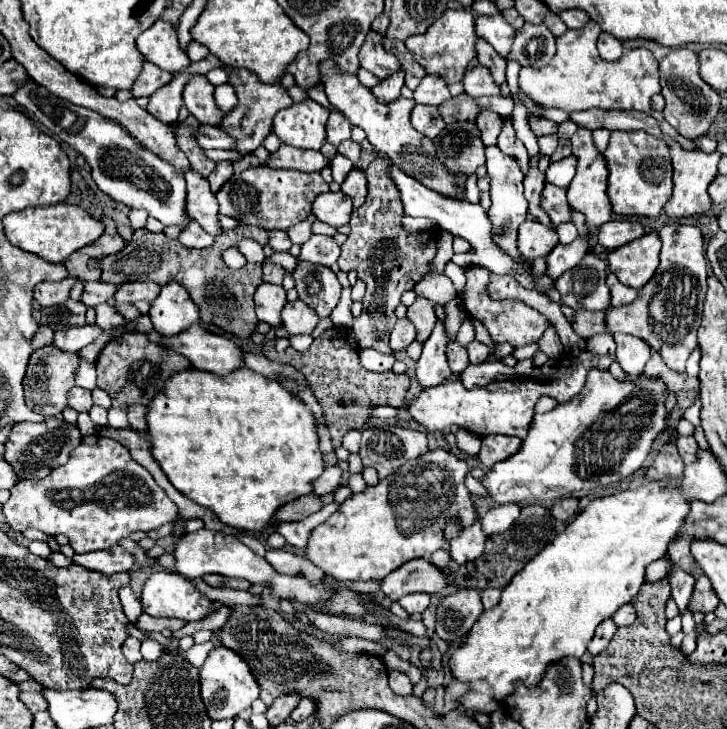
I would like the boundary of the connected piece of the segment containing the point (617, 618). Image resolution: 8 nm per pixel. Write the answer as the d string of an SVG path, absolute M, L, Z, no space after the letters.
M624 604L622 608L618 608L618 610L612 614L612 620L614 620L618 626L634 624L634 622L636 622L636 610L632 608L632 604Z

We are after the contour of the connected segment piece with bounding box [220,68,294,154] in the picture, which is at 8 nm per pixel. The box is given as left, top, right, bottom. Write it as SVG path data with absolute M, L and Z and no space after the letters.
M234 68L230 72L230 84L236 88L236 94L238 94L238 104L224 116L224 122L222 122L222 130L230 136L234 136L238 140L236 144L236 150L242 152L242 154L248 154L252 152L254 148L258 148L264 138L272 132L272 118L278 110L282 108L288 108L288 104L294 104L292 98L288 96L286 88L276 82L276 84L264 84L258 80L258 76L246 68Z

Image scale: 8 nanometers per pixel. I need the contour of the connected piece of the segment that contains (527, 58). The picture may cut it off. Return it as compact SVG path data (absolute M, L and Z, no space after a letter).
M524 24L522 30L516 32L514 46L508 54L508 60L520 62L520 66L542 68L556 54L556 38L548 32L546 24Z

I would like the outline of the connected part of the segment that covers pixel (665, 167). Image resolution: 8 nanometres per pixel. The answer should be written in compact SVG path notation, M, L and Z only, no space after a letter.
M614 130L610 134L610 144L604 152L604 158L610 172L608 196L612 202L612 210L622 216L658 216L672 196L672 164L666 142L644 130Z

